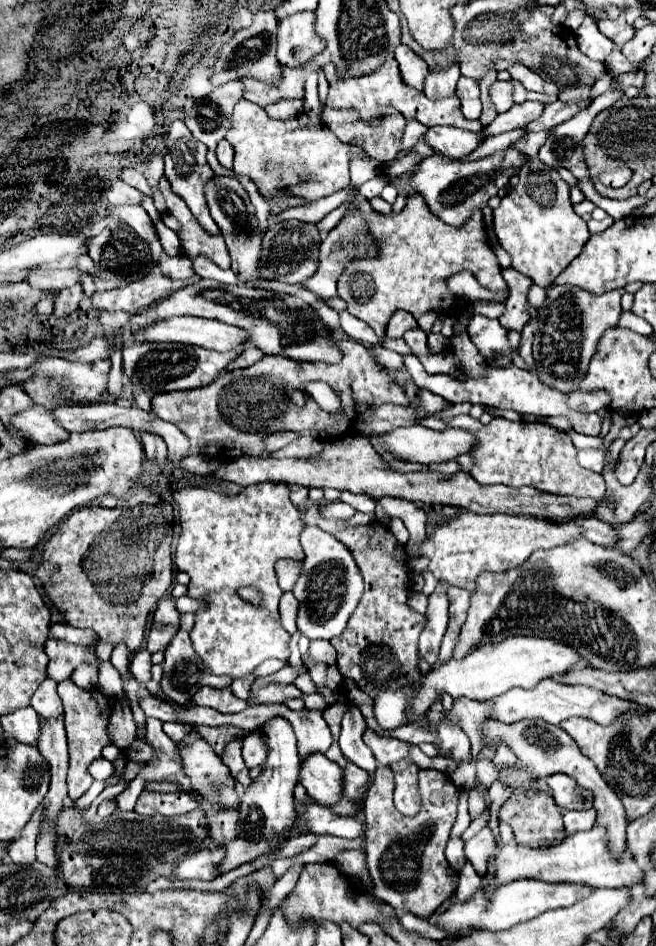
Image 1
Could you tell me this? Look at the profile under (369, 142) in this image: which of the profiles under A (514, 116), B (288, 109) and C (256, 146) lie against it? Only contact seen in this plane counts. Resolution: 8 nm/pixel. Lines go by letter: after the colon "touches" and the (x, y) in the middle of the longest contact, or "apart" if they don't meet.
A: apart
B: apart
C: touches (338, 137)

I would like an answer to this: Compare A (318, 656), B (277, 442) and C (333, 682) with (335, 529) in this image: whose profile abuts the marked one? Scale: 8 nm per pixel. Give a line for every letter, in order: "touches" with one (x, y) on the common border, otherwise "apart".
A: touches (334, 650)
B: apart
C: touches (340, 674)

